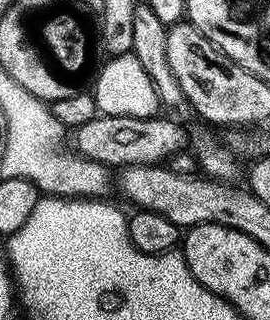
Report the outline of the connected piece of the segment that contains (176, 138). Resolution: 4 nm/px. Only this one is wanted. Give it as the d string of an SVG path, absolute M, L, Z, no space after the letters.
M102 114L91 119L84 126L78 127L74 131L75 143L74 149L82 154L84 158L99 162L102 166L108 168L126 168L131 166L157 166L166 163L166 158L170 154L175 154L187 142L187 134L175 122L170 122L164 116L153 118L138 118L137 116L109 116Z

